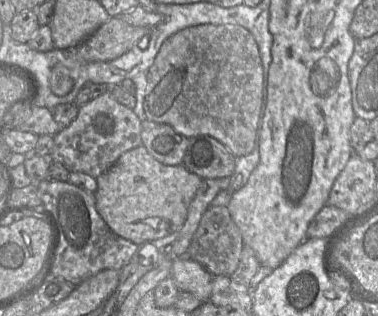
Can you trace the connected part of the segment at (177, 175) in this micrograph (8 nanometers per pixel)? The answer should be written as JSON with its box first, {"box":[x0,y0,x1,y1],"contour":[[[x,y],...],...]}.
{"box":[94,145,203,246],"contour":[[[142,145],[123,153],[96,181],[94,195],[98,213],[115,234],[139,246],[181,229],[203,179],[183,165],[160,163]]]}

